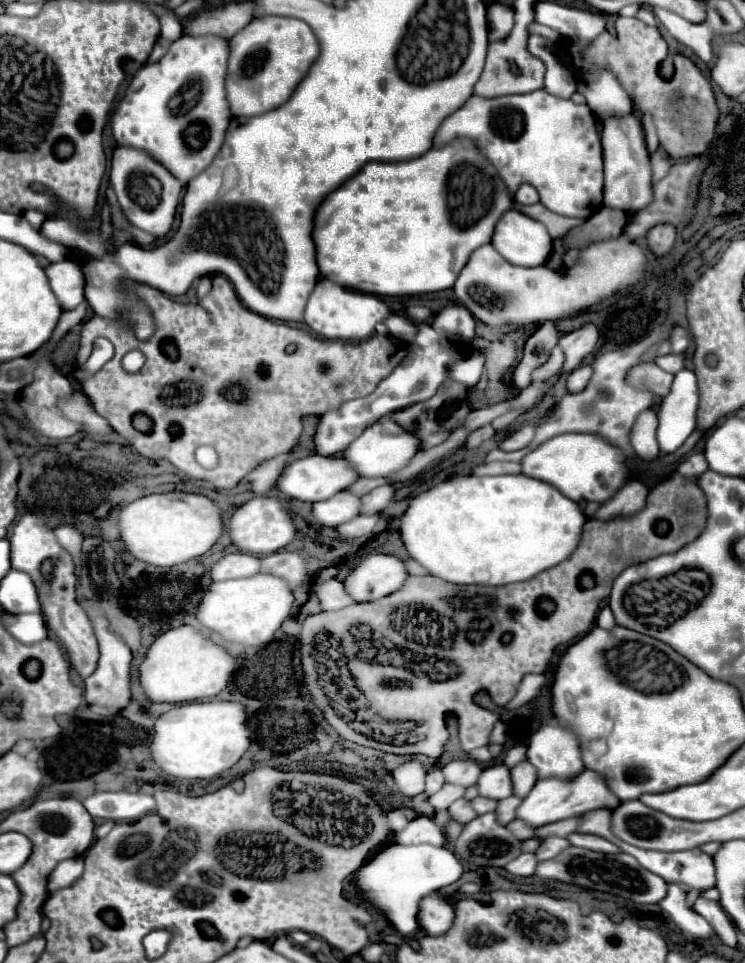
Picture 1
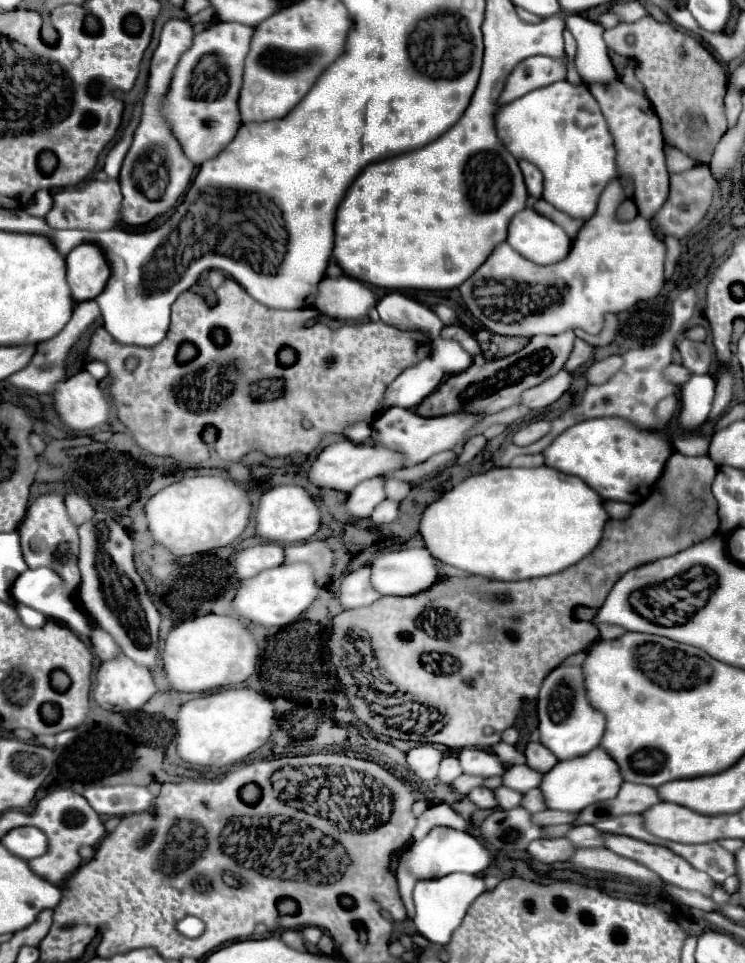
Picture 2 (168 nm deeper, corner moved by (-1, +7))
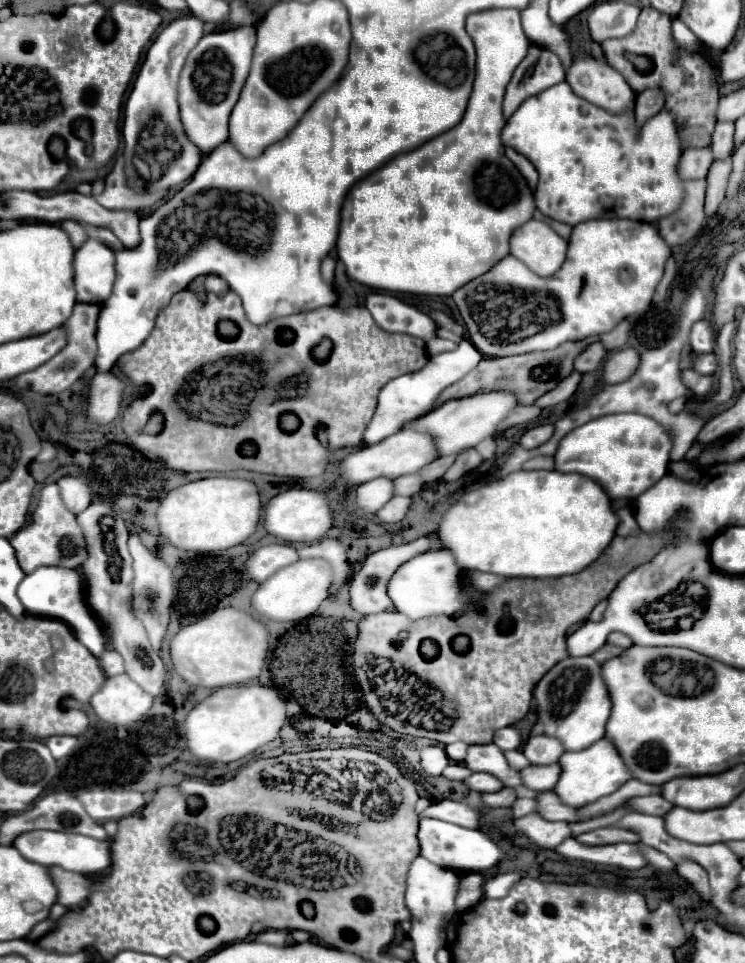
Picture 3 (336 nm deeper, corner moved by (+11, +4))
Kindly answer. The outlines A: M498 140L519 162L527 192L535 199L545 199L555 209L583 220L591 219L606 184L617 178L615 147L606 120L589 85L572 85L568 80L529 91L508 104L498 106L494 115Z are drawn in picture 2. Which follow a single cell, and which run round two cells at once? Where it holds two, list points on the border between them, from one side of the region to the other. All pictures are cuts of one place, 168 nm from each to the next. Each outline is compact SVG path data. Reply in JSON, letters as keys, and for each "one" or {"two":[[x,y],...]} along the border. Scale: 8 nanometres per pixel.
{"A":{"two":[[519,162],[522,159],[528,160],[541,172],[541,197]]}}

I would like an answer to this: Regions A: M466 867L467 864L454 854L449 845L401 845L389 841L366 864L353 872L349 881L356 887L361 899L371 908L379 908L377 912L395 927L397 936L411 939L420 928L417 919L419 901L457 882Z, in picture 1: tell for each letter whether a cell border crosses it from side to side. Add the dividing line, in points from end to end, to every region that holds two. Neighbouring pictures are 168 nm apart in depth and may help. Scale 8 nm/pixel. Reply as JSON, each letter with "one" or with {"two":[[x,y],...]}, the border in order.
{"A":"one"}

